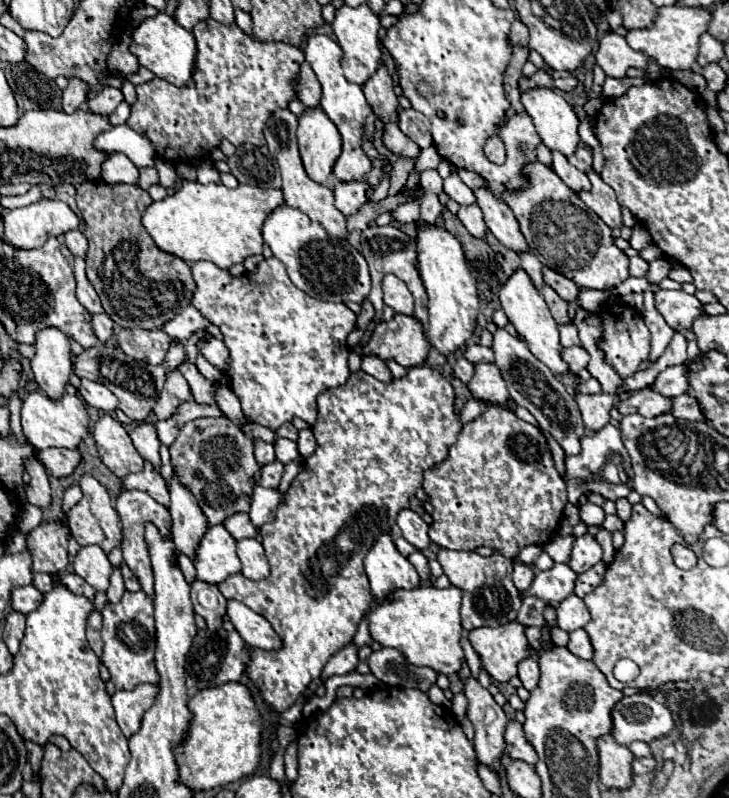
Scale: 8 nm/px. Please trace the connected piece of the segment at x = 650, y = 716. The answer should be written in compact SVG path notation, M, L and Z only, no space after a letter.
M642 692L634 696L624 696L612 712L614 738L628 746L632 742L652 742L668 736L676 720L664 702L658 702L652 696Z

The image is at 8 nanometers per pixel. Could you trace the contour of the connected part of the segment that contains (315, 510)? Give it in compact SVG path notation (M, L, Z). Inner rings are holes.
M426 364L406 368L406 376L404 378L392 378L390 382L380 382L380 380L372 378L370 374L358 370L358 372L352 372L348 376L346 384L336 386L336 388L328 388L328 390L324 390L318 396L318 420L312 426L312 432L314 432L314 438L316 438L318 446L316 446L314 454L304 460L304 470L298 472L298 476L292 480L288 492L286 492L284 502L278 506L276 520L272 524L262 524L260 526L260 534L264 538L262 544L264 544L264 550L266 550L266 558L270 560L270 566L272 566L270 576L264 578L264 580L254 582L254 580L248 580L246 576L242 576L242 574L234 574L234 576L230 576L230 578L226 578L224 582L218 584L218 588L226 596L226 600L238 600L238 602L246 604L248 608L252 608L254 612L258 612L260 616L264 616L266 620L270 620L272 628L284 640L284 644L282 644L280 650L266 652L266 650L260 650L260 648L252 648L252 658L250 658L250 664L246 668L248 676L260 686L262 698L274 710L278 710L278 712L288 710L296 702L296 698L304 692L304 688L314 678L318 678L322 674L322 668L326 666L328 658L332 654L336 654L340 648L344 648L348 642L352 642L362 616L370 610L372 600L374 600L374 596L370 592L370 586L368 586L368 578L364 574L364 564L362 564L362 560L366 558L366 552L374 546L374 542L378 540L378 536L382 536L384 532L390 532L390 528L396 526L398 512L404 510L404 508L408 508L410 496L414 496L416 488L422 486L422 474L424 474L424 470L430 470L436 464L440 464L442 460L446 460L446 456L448 456L448 444L456 442L456 436L458 436L460 430L462 430L462 422L460 422L460 416L454 412L454 388L452 388L452 384L438 370L434 370L434 368L426 366ZM370 468L378 470L378 482L374 482L372 478L368 478L368 470Z

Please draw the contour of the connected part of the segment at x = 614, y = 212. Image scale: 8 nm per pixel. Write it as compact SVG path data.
M588 172L588 178L592 182L592 190L590 192L580 192L578 196L582 198L582 202L592 208L612 230L622 228L622 214L620 214L620 204L616 202L614 190L594 172Z

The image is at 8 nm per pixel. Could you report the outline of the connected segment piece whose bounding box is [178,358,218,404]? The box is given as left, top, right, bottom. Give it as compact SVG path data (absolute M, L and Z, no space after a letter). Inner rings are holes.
M188 358L178 366L178 370L182 372L182 376L186 378L186 382L190 384L192 396L198 404L216 404L214 396L216 396L216 382L208 380L206 376L200 374L198 366L194 362L190 362Z

